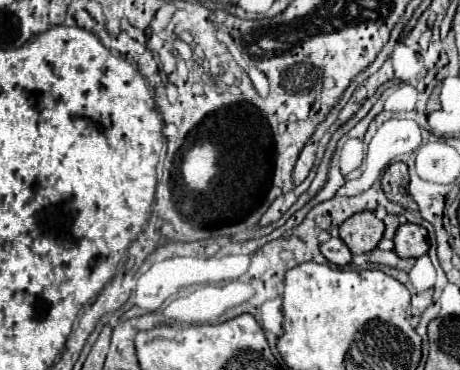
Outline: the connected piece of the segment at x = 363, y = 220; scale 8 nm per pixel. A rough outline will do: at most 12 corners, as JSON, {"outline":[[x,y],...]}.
{"outline":[[372,211],[340,225],[340,239],[354,255],[370,253],[384,223]]}

